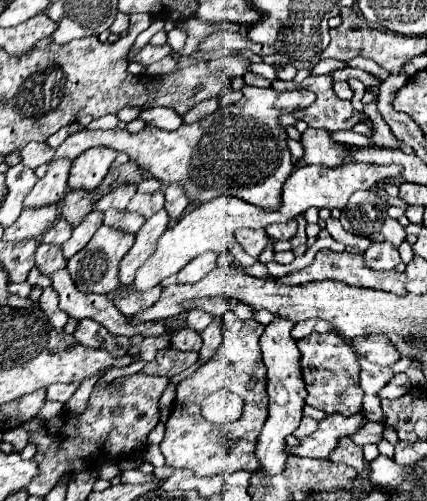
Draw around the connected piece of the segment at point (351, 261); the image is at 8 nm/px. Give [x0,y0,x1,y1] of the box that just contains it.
[278,250,404,294]

